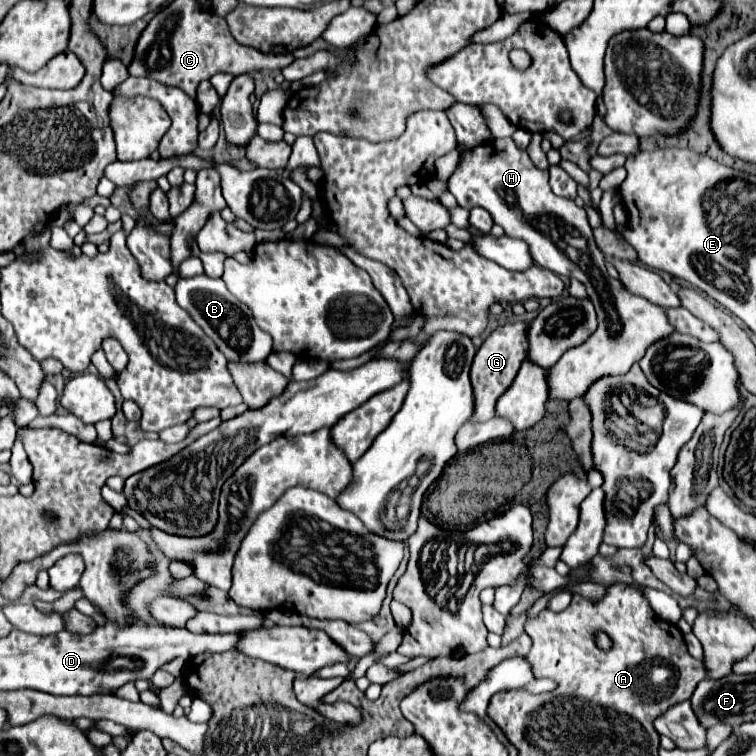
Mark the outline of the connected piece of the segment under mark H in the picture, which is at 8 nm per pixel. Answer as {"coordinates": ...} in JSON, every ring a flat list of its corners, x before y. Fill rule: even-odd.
{"coordinates":[[510,137,508,139,494,139,490,143,484,143,484,145,470,149,470,151,464,151,460,155,460,159,462,159,462,163,458,165,458,169,448,179,448,189,456,197,458,205,464,207,464,209,472,209,472,207,486,209,492,215,494,223,504,227,508,237,522,239,522,241,528,243,530,255,532,255,536,265,546,267,546,269,550,269,550,271,554,271,562,277,568,277,568,279,574,277,574,279,582,281,588,289,588,297,592,299,592,303,596,307,598,329,586,339,586,343,568,349,562,355,562,359,554,367,548,369,548,385,550,385,550,397,552,399,572,401,572,397,584,395,590,389,590,385,596,383,600,377,628,373,628,369,634,363,638,363,640,357,644,357,644,353,646,353,648,345,652,345,652,341,660,341,664,337,670,337,676,331,672,327,672,323,668,321,664,307,654,305,640,295,628,293,628,289,624,289,624,285,620,285,618,279,612,279,608,275,606,265,604,265,604,255,594,243,592,227,588,223,586,211,582,207,578,207,574,201,554,195,550,185,548,185,548,171,540,171,532,163,528,153,524,149,518,149,516,143]]}

